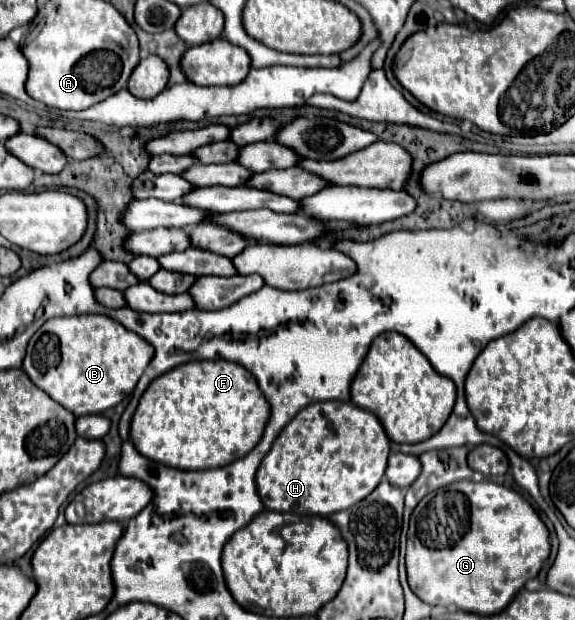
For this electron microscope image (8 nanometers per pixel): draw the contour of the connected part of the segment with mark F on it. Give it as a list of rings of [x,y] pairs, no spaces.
[[[187,362],[171,372],[155,378],[143,392],[131,420],[131,442],[137,452],[163,466],[181,470],[207,470],[229,464],[235,458],[249,454],[263,436],[269,420],[269,404],[263,398],[255,378],[235,362]]]

